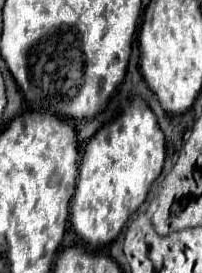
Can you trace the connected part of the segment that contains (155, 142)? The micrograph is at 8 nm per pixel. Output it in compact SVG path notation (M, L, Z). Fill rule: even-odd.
M140 98L132 100L132 104L124 110L124 114L120 118L102 126L96 132L96 136L88 142L88 146L84 150L80 174L78 174L78 182L76 182L76 194L70 204L70 224L82 242L86 242L90 246L108 246L122 232L128 218L144 204L152 182L158 178L158 174L162 170L164 156L166 156L164 134L158 128L154 112Z

